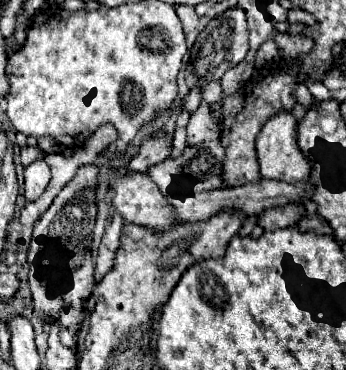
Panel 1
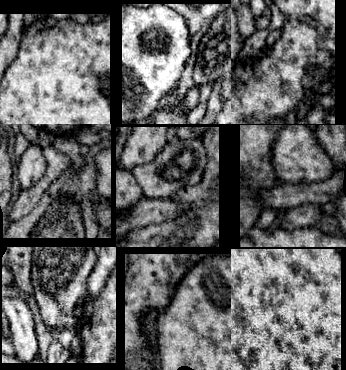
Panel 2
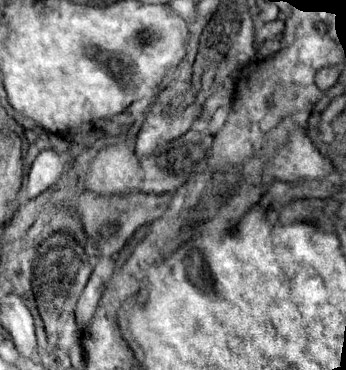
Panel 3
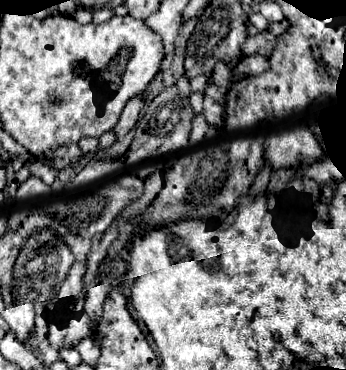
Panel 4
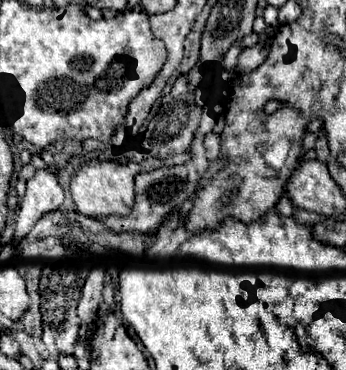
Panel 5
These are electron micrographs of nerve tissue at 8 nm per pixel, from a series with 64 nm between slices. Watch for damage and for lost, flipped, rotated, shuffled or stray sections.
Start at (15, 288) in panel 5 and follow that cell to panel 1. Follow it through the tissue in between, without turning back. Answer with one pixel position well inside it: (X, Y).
(26, 359)

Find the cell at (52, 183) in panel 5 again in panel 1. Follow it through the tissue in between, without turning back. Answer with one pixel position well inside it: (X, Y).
(37, 177)

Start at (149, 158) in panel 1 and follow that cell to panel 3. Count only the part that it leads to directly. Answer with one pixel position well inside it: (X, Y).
(172, 116)

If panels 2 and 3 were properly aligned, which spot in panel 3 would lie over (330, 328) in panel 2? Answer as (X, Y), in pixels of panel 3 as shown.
(337, 327)

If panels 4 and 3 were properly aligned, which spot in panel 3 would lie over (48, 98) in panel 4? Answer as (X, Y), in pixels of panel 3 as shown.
(51, 75)

